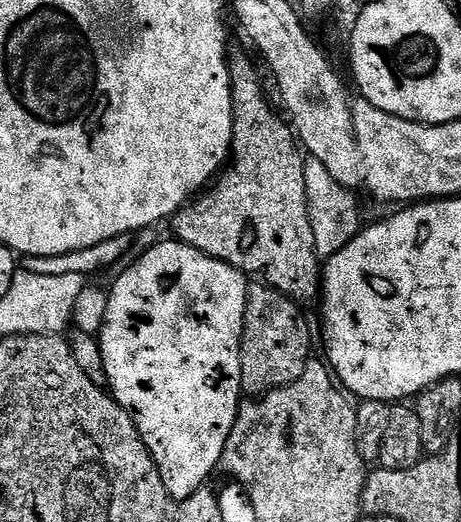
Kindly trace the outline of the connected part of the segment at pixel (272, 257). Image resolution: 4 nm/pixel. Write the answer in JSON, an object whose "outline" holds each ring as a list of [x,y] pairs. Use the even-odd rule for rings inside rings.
{"outline":[[[230,52],[229,74],[233,88],[231,160],[208,192],[182,205],[173,214],[172,236],[184,245],[195,247],[209,257],[240,269],[246,275],[261,273],[260,280],[264,284],[280,293],[286,293],[295,302],[306,303],[305,301],[313,301],[316,297],[318,300],[323,293],[323,261],[317,255],[315,231],[311,231],[311,219],[307,211],[306,158],[295,140],[290,122],[276,108],[270,106],[264,97],[256,75],[254,58],[249,58],[245,53]]]}

